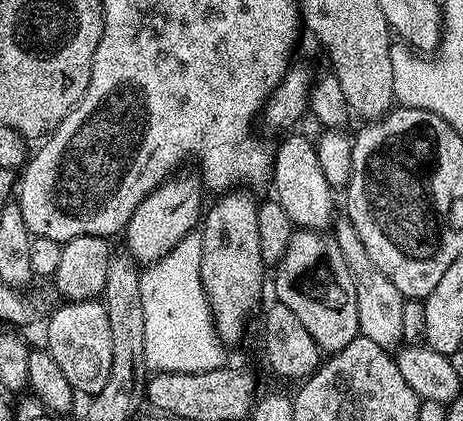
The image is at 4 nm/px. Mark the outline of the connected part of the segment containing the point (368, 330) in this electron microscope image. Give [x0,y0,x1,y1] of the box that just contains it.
[331,215,405,350]

